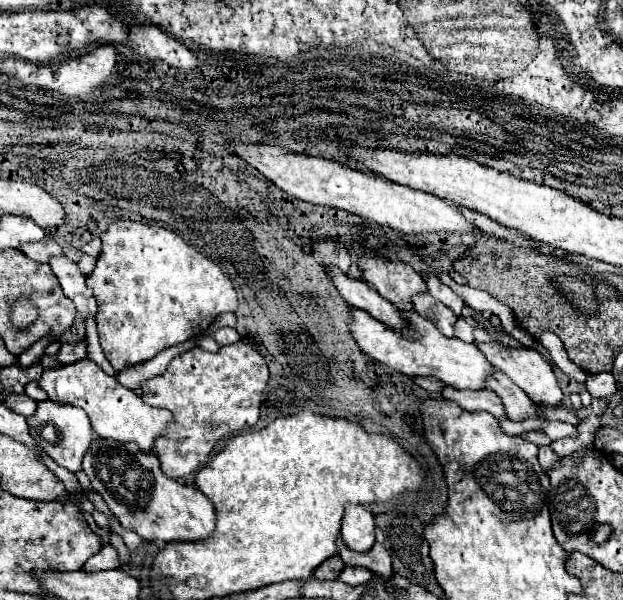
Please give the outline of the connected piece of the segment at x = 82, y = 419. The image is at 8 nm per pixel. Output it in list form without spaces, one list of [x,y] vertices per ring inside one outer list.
[[[47,399],[37,403],[37,413],[27,419],[27,425],[31,437],[57,465],[69,469],[71,473],[81,471],[81,459],[85,451],[89,451],[89,443],[93,441],[93,427],[83,409],[71,405],[57,405]]]

